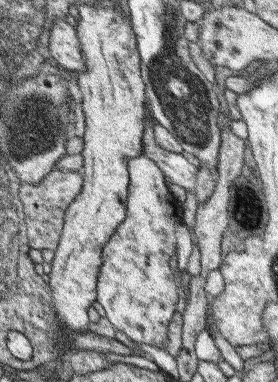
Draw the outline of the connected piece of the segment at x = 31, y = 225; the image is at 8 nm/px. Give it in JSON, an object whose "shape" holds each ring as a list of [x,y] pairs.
{"shape":[[[57,168],[46,177],[46,181],[32,188],[27,183],[23,186],[24,205],[27,207],[26,223],[30,245],[36,250],[57,251],[63,234],[64,209],[79,194],[82,186],[81,172],[74,170],[59,170]]]}

